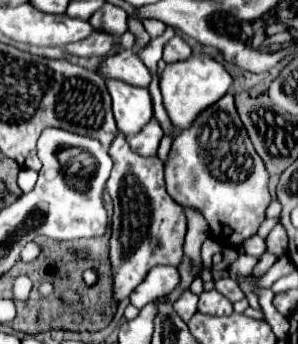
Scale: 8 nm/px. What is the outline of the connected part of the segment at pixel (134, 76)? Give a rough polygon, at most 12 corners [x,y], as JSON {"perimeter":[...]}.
{"perimeter":[[132,50],[98,64],[100,74],[132,86],[148,86],[150,70]]}

